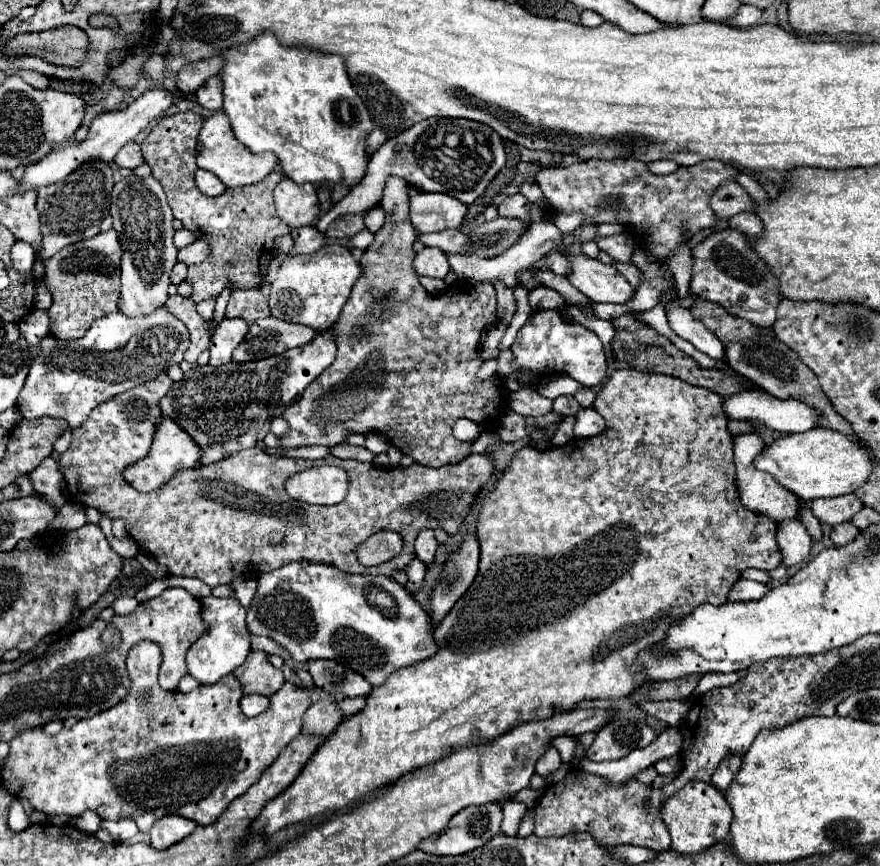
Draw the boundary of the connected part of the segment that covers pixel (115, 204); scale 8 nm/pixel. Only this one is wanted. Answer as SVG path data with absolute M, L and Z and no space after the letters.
M135 174L125 176L113 188L111 200L113 228L121 234L123 260L121 260L121 292L119 312L127 318L139 318L153 314L155 308L167 300L169 274L177 262L177 248L173 246L173 212L165 200L161 184L149 178L137 178Z

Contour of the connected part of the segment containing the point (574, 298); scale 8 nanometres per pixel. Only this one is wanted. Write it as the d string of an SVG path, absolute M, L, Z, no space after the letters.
M539 270L539 286L557 290L567 300L567 304L573 304L573 306L581 306L581 304L589 304L591 302L589 298L579 294L579 290L575 290L567 282L567 278L563 278L563 276L559 276L559 274L551 272L551 270Z

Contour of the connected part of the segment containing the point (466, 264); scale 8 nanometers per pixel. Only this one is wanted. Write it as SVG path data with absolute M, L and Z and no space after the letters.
M531 224L531 228L521 236L521 240L511 246L505 254L495 256L495 258L471 258L465 254L447 254L449 264L453 268L453 272L461 278L465 278L469 284L479 284L479 282L495 282L501 280L507 286L517 286L517 272L519 270L527 270L533 266L533 262L541 260L545 254L559 250L559 248L569 248L573 244L573 234L565 236L559 232L559 228L555 224Z

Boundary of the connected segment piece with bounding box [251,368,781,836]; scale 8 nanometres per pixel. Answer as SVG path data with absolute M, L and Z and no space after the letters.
M629 368L615 370L613 376L605 380L593 402L593 408L607 422L607 430L603 434L593 438L573 438L571 442L567 442L567 446L549 448L545 452L539 452L535 448L521 448L515 454L511 466L501 474L495 490L485 496L477 524L477 538L481 544L479 574L469 586L469 590L463 594L463 598L457 600L451 612L435 628L435 640L439 642L437 654L415 666L397 670L385 684L373 688L373 692L367 696L367 706L359 714L349 716L335 730L335 734L325 740L325 744L313 754L303 772L297 776L297 780L289 786L289 790L273 798L263 808L261 816L251 824L251 830L263 836L273 836L285 826L307 822L329 810L343 810L365 794L377 790L379 786L395 782L405 772L433 764L439 758L447 758L447 754L459 748L491 742L519 724L547 720L553 714L575 708L583 700L617 700L629 696L635 688L649 682L649 678L639 670L639 666L635 666L637 654L641 650L655 648L657 644L661 644L669 626L691 614L695 606L723 606L723 602L727 602L731 586L741 578L741 572L745 568L753 566L771 572L781 564L781 550L775 540L777 524L763 514L755 514L743 508L739 500L739 492L735 486L733 436L727 430L729 418L723 410L723 398L719 394L707 388L691 386L673 376L645 374Z

